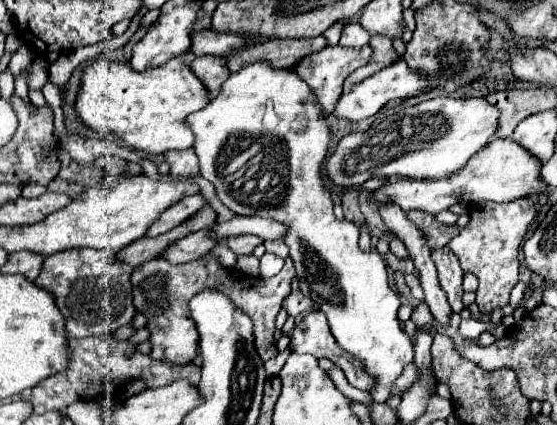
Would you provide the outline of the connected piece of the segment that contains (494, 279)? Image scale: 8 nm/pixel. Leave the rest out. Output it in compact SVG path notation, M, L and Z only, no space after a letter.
M515 199L511 203L485 203L485 201L477 201L469 205L469 225L459 229L459 235L455 235L447 245L449 249L457 255L463 271L473 273L479 279L479 289L476 292L475 302L479 305L481 313L491 313L497 307L507 307L509 305L509 293L513 289L513 285L517 283L517 269L519 269L519 261L517 261L517 249L529 229L529 225L537 219L537 201L533 199Z

